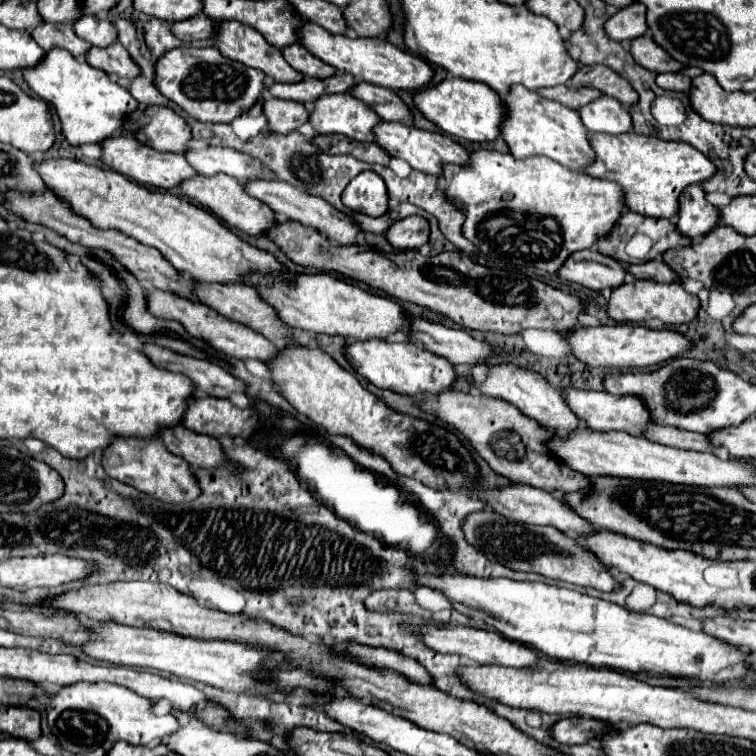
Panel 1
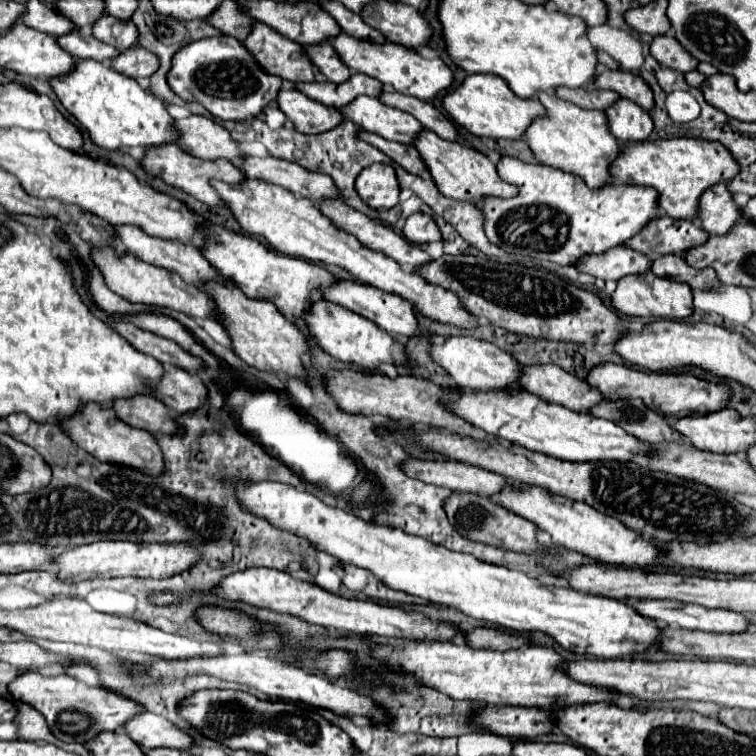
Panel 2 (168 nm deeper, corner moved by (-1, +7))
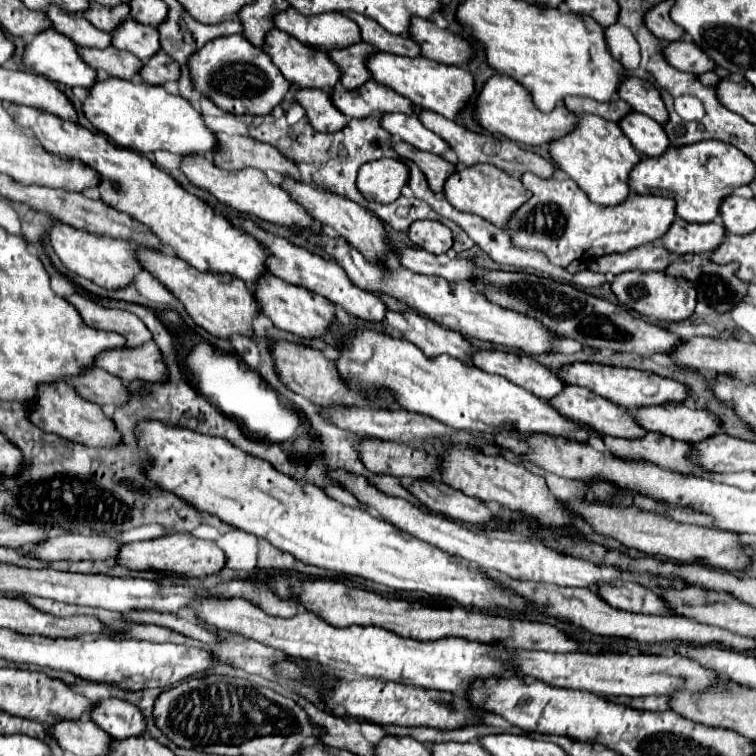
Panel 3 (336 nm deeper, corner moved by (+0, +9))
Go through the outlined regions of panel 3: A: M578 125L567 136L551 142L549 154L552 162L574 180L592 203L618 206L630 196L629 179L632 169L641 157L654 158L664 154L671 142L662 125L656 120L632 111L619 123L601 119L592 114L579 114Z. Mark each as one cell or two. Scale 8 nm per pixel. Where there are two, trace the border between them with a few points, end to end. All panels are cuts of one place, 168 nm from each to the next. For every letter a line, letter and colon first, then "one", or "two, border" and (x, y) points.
A: two, border (619, 123), (620, 130), (642, 155)

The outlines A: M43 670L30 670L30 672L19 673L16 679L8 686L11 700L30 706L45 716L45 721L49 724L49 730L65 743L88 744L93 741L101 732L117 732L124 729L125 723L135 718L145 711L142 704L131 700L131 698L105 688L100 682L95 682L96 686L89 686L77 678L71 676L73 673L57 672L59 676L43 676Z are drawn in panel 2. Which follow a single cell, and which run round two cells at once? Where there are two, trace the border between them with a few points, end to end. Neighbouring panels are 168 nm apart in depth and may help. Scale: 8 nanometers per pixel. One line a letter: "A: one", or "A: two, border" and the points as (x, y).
A: one

